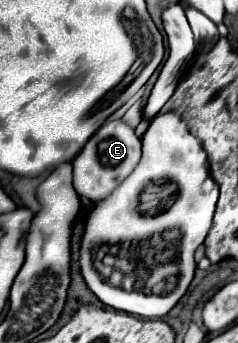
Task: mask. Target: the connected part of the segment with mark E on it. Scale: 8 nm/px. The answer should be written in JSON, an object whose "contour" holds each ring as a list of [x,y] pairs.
{"contour":[[[108,121],[104,123],[84,145],[84,149],[74,159],[74,187],[82,199],[92,203],[104,201],[116,185],[120,185],[138,165],[142,155],[142,141],[136,137],[134,129],[128,127],[124,121]]]}

